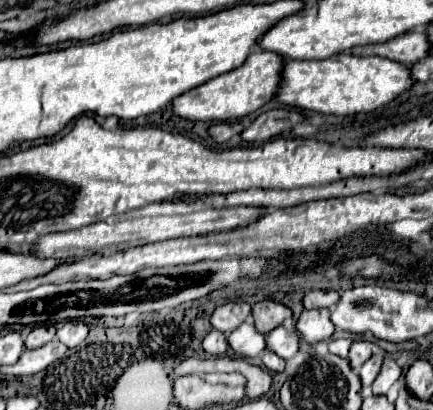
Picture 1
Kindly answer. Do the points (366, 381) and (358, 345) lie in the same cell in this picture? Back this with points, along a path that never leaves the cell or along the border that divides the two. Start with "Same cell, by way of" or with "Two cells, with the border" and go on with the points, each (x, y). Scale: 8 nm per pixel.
Two cells, with the border (358, 375), (361, 366), (363, 366), (363, 364), (367, 362), (369, 358), (371, 358), (372, 353), (374, 351)

